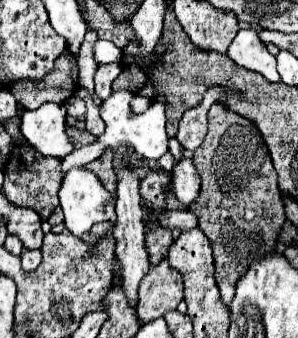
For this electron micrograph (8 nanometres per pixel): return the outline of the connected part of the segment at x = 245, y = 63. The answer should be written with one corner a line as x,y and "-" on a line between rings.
240,30
228,48
228,56
242,68
262,74
270,82
278,82
280,74
276,70
276,58
260,42
256,30

